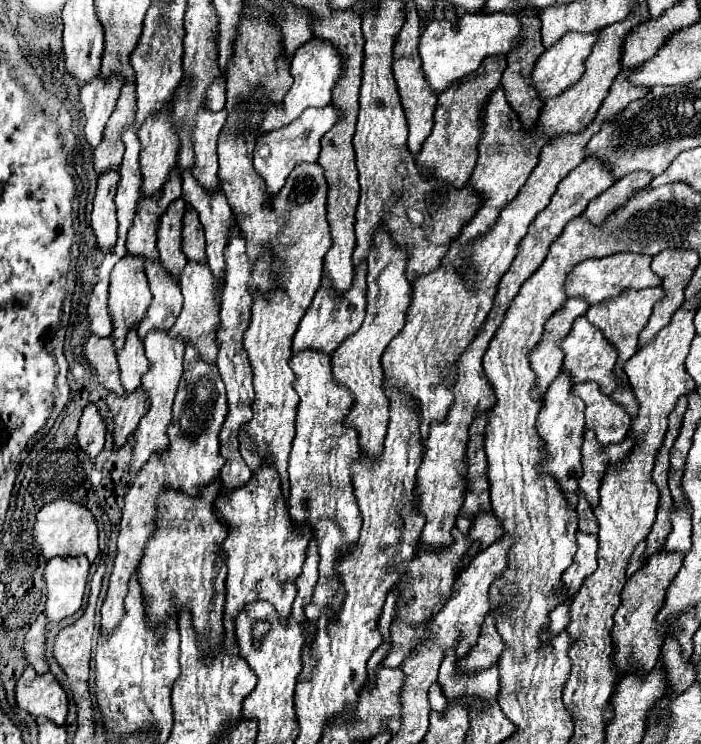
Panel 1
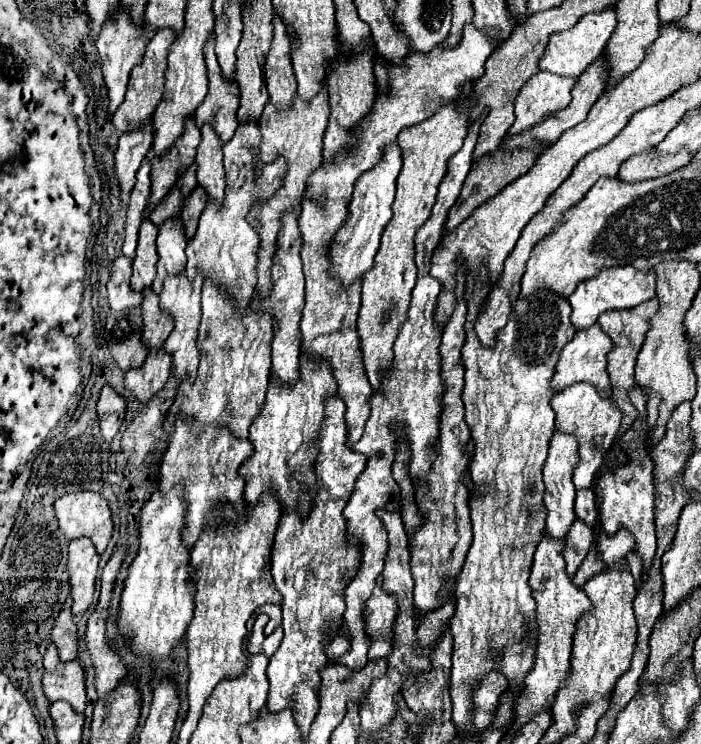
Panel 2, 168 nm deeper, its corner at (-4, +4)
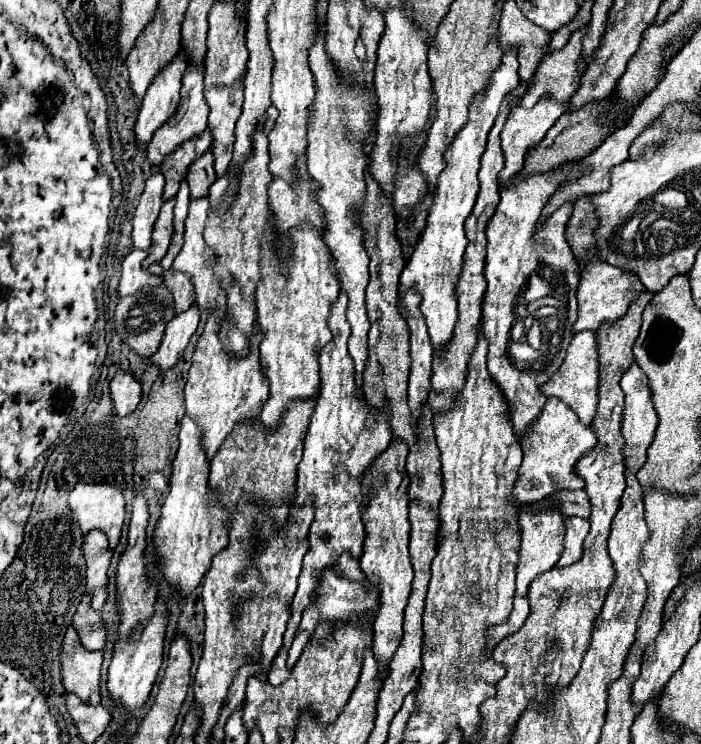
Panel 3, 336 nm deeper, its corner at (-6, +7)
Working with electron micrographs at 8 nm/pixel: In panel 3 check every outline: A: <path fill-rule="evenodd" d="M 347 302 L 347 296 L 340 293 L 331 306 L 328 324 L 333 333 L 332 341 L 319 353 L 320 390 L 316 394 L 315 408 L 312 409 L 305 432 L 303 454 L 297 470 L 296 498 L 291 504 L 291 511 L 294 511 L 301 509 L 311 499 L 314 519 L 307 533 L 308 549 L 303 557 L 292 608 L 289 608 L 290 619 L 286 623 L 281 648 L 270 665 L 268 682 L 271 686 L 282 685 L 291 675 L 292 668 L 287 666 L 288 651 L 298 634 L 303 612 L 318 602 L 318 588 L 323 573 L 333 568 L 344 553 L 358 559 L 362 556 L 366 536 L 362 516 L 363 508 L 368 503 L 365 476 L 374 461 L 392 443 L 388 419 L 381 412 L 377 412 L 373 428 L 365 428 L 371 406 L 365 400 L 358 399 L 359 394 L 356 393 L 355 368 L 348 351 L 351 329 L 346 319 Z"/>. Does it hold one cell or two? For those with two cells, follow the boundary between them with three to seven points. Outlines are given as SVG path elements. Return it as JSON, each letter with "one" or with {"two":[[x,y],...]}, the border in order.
{"A":"one"}

